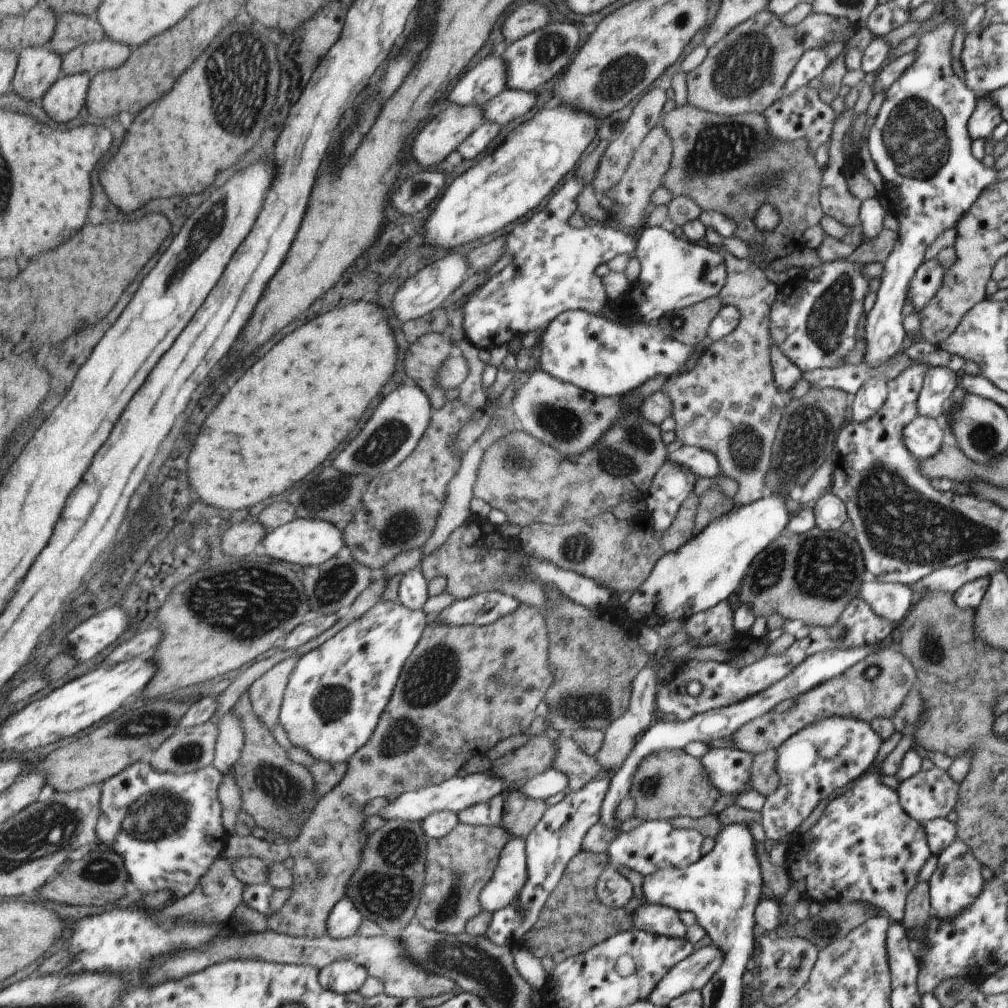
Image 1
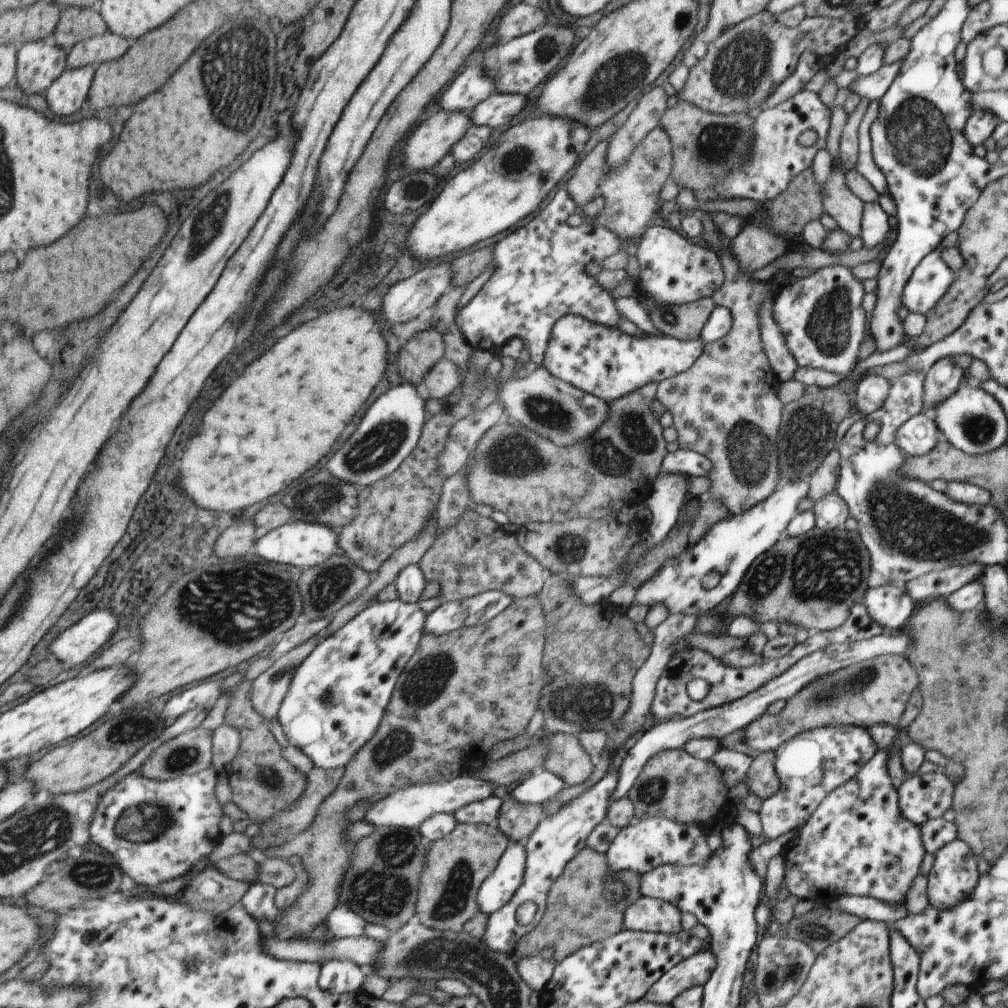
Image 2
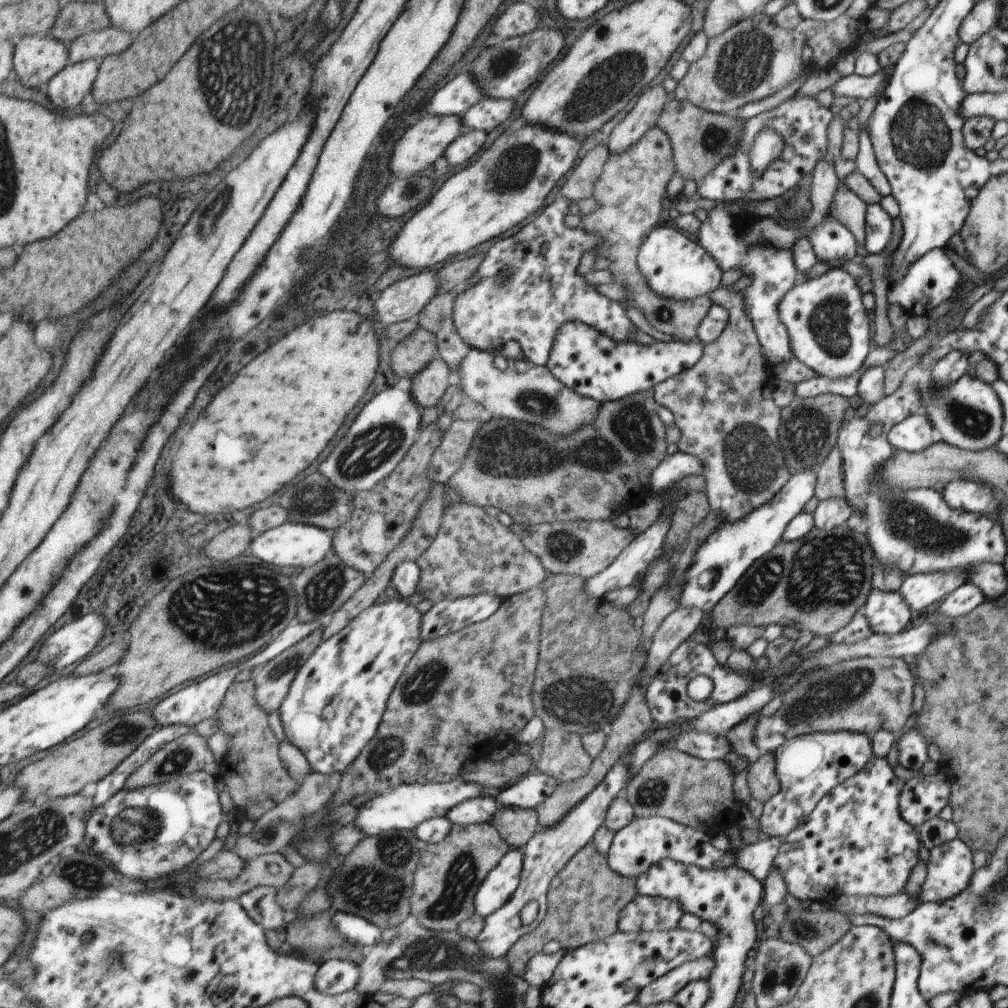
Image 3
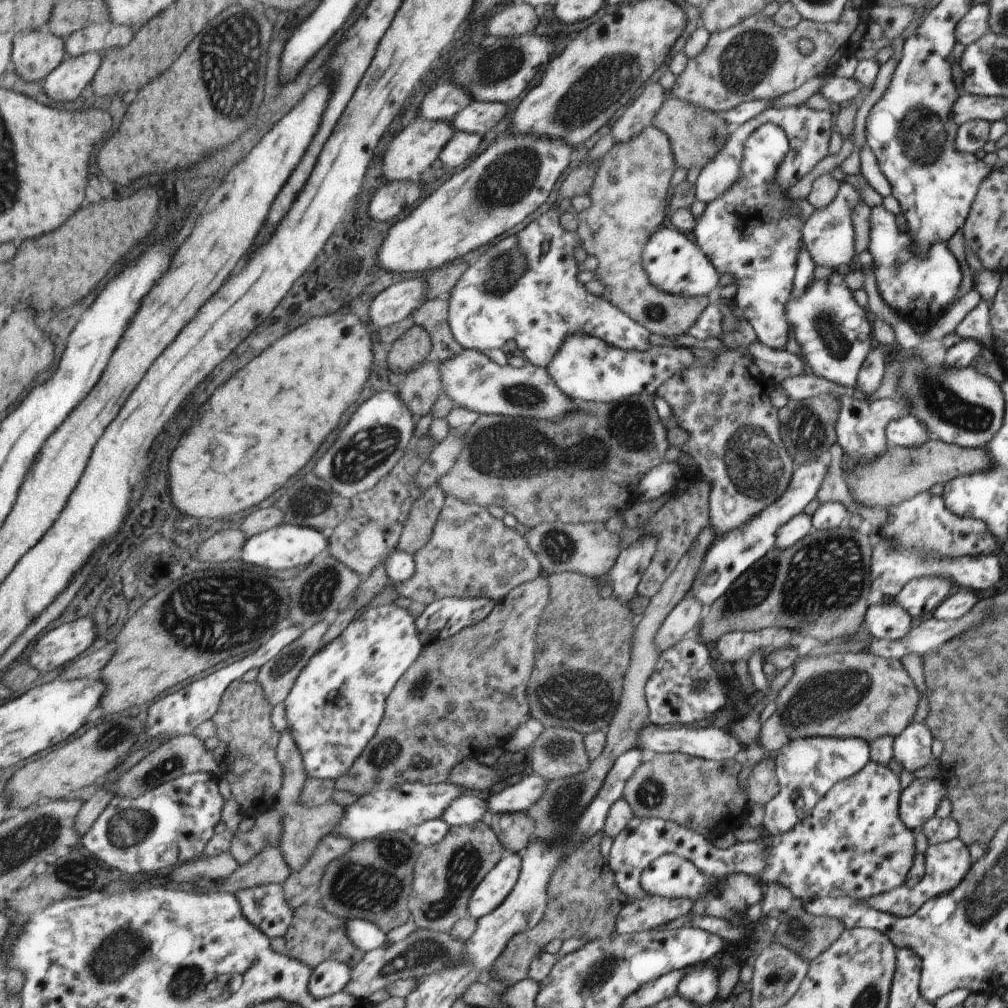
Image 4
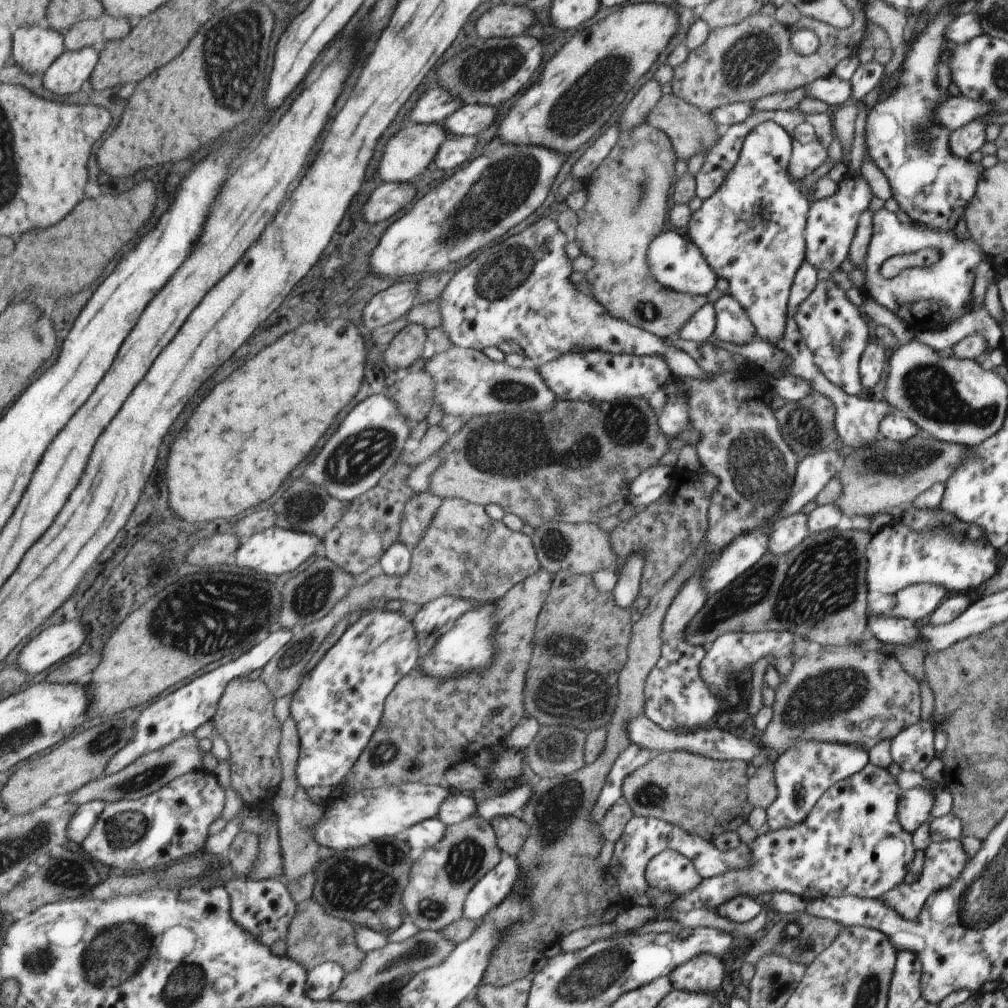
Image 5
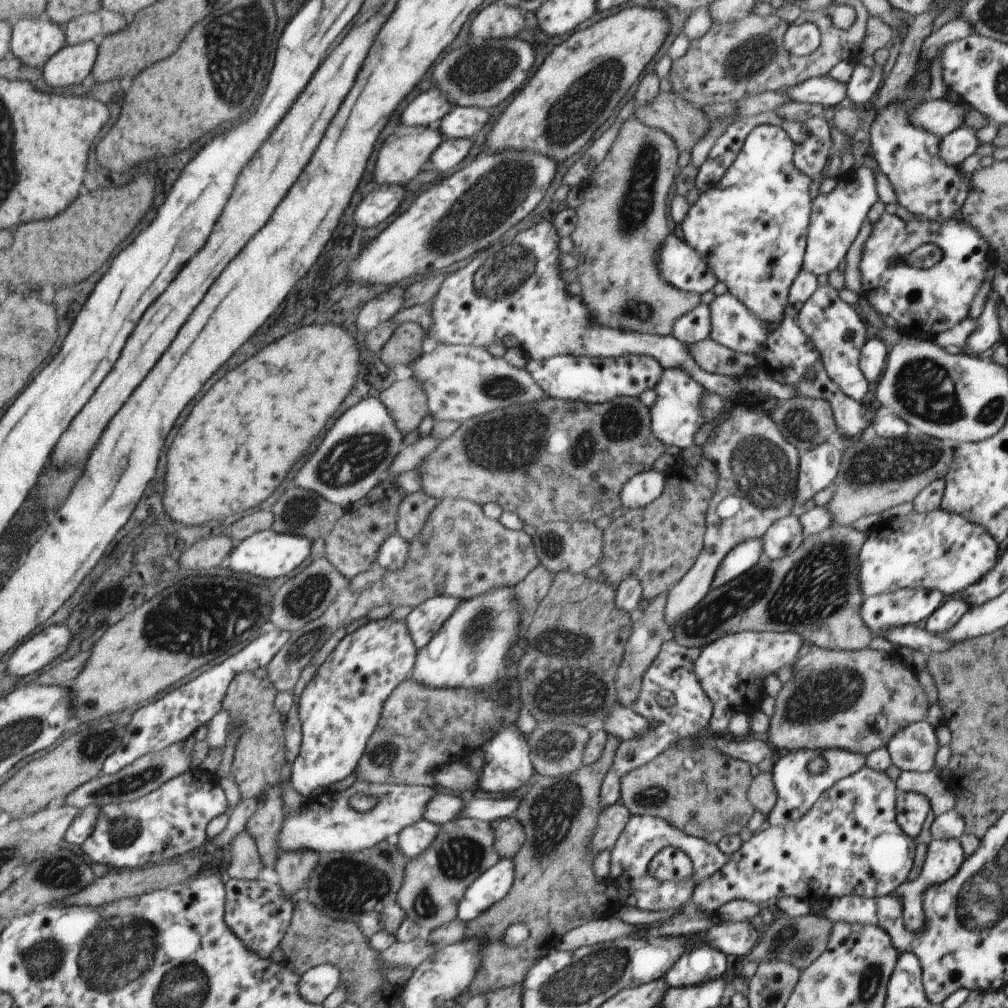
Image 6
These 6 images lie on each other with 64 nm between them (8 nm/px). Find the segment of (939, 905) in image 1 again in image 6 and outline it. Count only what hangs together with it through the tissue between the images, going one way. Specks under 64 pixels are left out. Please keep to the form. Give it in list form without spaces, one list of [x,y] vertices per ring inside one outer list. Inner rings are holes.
[[[933,839],[927,848],[926,863],[923,866],[919,877],[910,880],[907,884],[900,886],[896,891],[892,891],[893,897],[900,897],[903,901],[903,920],[906,922],[906,927],[909,931],[921,933],[925,921],[923,898],[928,887],[946,883],[947,880],[958,874],[959,868],[963,866],[967,858],[962,852],[962,846],[958,839]]]

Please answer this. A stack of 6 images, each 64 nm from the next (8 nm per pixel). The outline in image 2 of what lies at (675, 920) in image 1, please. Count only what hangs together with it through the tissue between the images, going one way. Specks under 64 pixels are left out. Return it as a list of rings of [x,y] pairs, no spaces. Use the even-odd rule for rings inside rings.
[[[642,896],[626,909],[624,930],[676,934],[682,931],[680,916],[677,906]]]

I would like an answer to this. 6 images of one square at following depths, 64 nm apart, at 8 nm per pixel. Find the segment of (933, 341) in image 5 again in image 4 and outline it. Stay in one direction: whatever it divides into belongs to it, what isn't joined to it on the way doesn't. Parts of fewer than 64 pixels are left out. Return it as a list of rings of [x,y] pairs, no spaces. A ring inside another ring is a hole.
[[[981,299],[957,325],[954,332],[963,339],[977,339],[983,342],[984,347],[992,348],[993,343],[989,323],[990,305],[990,302]]]

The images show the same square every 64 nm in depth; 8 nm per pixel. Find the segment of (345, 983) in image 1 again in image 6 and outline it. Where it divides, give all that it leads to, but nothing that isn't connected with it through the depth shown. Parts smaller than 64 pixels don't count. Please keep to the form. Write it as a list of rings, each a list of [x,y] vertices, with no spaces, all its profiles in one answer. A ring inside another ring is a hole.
[[[323,963],[303,972],[301,992],[306,1000],[322,1004],[338,990],[340,982],[342,970],[334,963]]]

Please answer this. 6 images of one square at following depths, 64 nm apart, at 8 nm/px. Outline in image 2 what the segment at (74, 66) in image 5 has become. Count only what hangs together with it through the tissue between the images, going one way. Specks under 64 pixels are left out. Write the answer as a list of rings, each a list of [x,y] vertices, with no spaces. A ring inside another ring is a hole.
[[[93,66],[67,69],[47,92],[53,111],[58,116],[72,116],[80,112],[89,100],[97,74],[98,67]]]

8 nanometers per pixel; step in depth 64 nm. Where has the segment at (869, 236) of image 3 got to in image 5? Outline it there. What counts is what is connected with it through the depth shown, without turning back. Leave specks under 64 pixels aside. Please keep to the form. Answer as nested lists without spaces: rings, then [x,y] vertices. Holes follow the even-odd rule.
[[[885,207],[873,214],[873,229],[867,248],[866,279],[862,288],[870,294],[880,306],[884,306],[907,322],[908,328],[917,333],[924,331],[940,332],[954,320],[964,302],[968,300],[974,284],[974,272],[982,260],[982,251],[974,238],[956,240],[955,233],[950,231],[930,231],[913,223],[904,224],[898,221],[896,213]],[[921,248],[936,248],[939,260],[929,267],[909,267],[901,270],[893,278],[884,278],[880,273],[882,264],[896,254],[910,254]]]

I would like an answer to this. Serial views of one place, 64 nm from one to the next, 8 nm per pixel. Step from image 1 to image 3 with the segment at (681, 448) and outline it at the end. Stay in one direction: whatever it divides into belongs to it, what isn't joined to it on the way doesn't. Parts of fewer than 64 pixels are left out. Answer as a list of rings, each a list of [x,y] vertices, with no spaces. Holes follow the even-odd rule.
[[[677,443],[668,445],[668,454],[667,458],[652,471],[648,486],[652,490],[651,495],[662,494],[685,476],[690,474],[698,476],[704,472],[704,461],[696,455],[680,451]]]

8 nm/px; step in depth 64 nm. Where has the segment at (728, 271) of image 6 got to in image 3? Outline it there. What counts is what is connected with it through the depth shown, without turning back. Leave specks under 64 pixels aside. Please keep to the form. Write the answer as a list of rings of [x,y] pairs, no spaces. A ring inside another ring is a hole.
[[[766,128],[759,133],[749,152],[751,169],[757,174],[758,178],[766,174],[767,166],[770,163],[780,161],[783,148],[783,138],[774,129]],[[724,201],[729,205],[718,206],[709,213],[708,220],[700,225],[696,240],[709,252],[724,271],[741,266],[744,275],[754,276],[753,282],[744,290],[745,308],[748,316],[754,321],[755,331],[758,333],[759,343],[762,345],[764,356],[771,365],[785,363],[795,358],[790,336],[779,316],[780,302],[783,296],[795,286],[798,281],[798,269],[795,267],[793,248],[775,250],[770,246],[746,245],[742,237],[746,231],[760,220],[750,213],[742,212],[735,204],[736,201]]]

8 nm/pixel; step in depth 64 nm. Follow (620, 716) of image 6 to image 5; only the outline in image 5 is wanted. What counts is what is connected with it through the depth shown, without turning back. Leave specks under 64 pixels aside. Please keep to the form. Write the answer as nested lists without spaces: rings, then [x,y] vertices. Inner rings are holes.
[[[646,716],[636,717],[629,722],[628,732],[631,742],[655,753],[668,751],[688,751],[694,755],[710,757],[716,760],[740,759],[750,762],[759,754],[759,746],[752,740],[735,736],[733,730],[720,725],[715,728],[700,727],[693,731],[664,730]]]

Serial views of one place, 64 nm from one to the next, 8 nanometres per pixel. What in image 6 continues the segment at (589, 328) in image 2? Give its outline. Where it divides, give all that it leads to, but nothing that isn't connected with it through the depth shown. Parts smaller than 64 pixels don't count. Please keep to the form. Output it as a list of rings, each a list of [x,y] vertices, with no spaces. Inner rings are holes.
[[[556,355],[544,361],[529,360],[528,370],[547,392],[556,399],[603,403],[616,397],[638,397],[658,384],[663,366],[648,355],[619,357],[575,357]]]

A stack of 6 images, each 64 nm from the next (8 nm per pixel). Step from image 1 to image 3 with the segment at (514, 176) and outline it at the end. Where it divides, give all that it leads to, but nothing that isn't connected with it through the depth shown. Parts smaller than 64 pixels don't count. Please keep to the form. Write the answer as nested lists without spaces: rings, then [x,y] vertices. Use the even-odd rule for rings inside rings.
[[[539,124],[508,128],[468,168],[448,178],[426,206],[402,228],[390,254],[396,262],[432,268],[450,256],[466,254],[476,244],[512,230],[514,224],[542,208],[550,190],[564,178],[578,158],[576,136]]]

